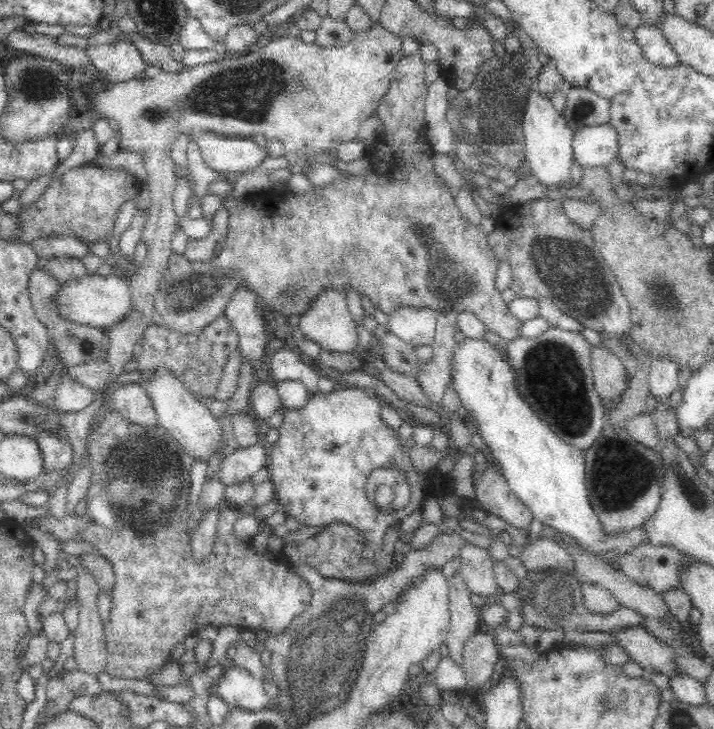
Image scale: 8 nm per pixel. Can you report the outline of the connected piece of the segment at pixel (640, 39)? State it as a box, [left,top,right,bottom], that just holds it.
[633,24,679,66]

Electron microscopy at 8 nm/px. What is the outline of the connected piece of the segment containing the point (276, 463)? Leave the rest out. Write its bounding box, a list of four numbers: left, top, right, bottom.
[268,383,454,561]

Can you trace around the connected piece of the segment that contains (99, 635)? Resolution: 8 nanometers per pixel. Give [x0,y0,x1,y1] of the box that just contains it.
[73,564,108,674]

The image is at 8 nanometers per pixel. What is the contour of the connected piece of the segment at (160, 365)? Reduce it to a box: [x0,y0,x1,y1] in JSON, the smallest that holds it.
[133,315,238,400]

